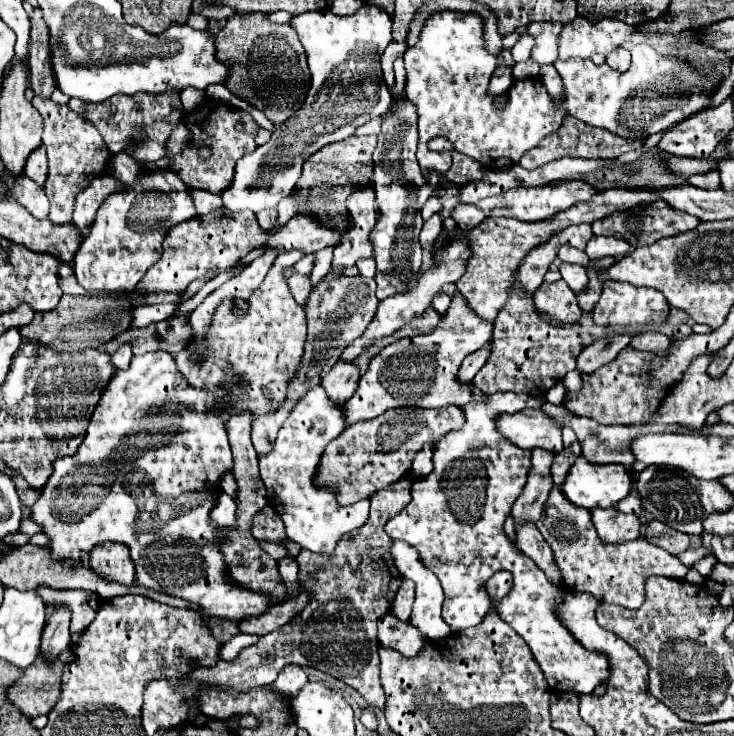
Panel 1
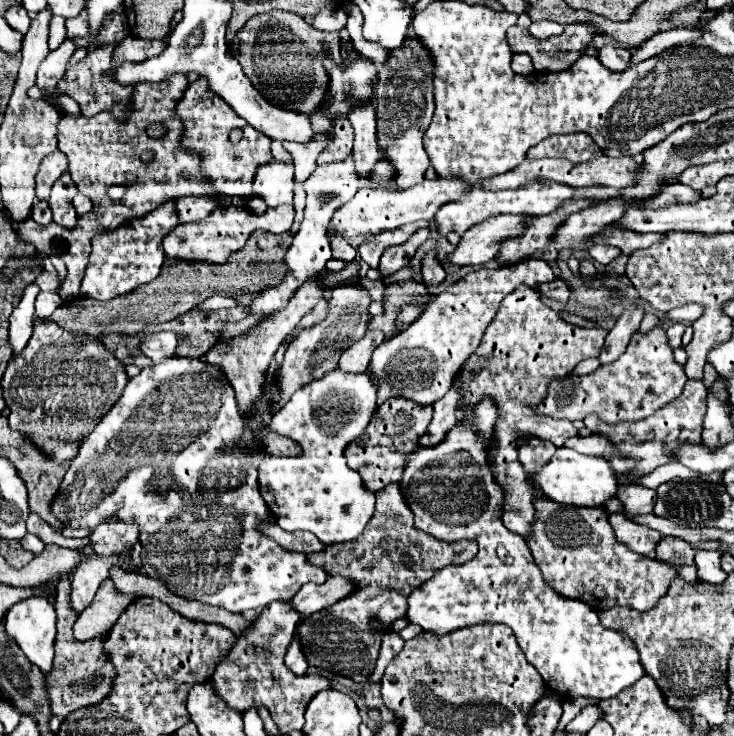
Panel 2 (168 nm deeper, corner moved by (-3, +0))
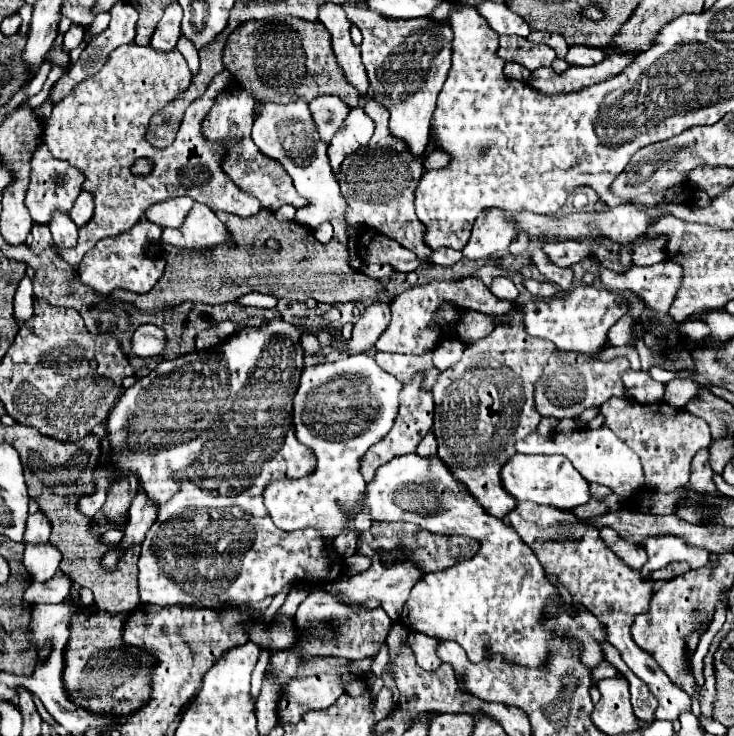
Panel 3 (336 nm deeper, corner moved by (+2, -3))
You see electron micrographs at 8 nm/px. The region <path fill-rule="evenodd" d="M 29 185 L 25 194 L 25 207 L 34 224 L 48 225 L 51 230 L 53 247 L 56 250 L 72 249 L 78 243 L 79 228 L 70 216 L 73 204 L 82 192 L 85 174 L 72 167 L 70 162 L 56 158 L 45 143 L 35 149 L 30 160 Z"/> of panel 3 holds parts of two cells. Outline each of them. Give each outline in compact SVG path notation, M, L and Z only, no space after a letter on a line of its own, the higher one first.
M45 143L35 149L35 153L31 156L30 167L29 185L24 203L34 224L49 225L53 214L70 214L73 204L82 192L82 186L86 181L85 174L72 167L70 162L54 157Z
M53 214L48 227L51 230L53 247L56 250L72 249L77 245L79 228L72 221L70 214Z

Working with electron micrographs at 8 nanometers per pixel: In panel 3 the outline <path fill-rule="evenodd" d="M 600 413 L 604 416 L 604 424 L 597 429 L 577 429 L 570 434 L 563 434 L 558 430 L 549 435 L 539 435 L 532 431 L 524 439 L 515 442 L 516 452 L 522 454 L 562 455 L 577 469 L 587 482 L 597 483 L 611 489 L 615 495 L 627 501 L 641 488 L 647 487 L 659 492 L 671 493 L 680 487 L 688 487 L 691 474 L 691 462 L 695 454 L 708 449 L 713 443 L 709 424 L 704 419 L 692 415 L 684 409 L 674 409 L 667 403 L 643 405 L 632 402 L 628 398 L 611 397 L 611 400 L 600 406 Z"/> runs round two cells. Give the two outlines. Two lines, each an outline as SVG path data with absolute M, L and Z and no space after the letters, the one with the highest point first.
M611 397L600 408L604 424L639 456L644 469L644 482L651 490L671 493L680 487L687 488L695 454L708 449L714 441L709 424L704 419L684 409L674 409L664 402L640 405L626 397Z
M603 424L597 429L577 429L570 434L563 434L558 430L551 431L549 435L539 435L532 431L524 439L515 442L516 452L522 454L562 455L577 469L587 482L597 483L611 489L615 495L627 501L641 488L646 487L644 482L644 469L642 463L627 444L621 441L613 431Z

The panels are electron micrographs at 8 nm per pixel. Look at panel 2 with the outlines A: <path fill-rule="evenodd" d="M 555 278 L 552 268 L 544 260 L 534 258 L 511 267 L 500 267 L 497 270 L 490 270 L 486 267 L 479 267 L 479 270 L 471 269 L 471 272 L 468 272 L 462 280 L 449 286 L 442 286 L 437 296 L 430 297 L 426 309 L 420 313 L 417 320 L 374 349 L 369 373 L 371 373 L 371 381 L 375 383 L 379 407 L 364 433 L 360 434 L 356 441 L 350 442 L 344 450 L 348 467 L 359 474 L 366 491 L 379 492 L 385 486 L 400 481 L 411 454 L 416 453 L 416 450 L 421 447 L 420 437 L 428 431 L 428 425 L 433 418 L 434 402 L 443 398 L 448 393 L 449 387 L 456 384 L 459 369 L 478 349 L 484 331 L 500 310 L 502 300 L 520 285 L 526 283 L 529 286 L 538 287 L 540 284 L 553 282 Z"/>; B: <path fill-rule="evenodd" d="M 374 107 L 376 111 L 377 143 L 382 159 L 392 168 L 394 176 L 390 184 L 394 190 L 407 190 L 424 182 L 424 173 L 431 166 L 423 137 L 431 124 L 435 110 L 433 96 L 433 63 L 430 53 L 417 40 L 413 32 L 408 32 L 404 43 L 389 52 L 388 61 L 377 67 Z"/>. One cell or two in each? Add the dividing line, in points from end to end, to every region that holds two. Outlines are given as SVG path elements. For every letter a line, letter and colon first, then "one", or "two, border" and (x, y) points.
A: two, border (379, 405), (389, 397), (405, 397), (422, 405), (432, 405)
B: one

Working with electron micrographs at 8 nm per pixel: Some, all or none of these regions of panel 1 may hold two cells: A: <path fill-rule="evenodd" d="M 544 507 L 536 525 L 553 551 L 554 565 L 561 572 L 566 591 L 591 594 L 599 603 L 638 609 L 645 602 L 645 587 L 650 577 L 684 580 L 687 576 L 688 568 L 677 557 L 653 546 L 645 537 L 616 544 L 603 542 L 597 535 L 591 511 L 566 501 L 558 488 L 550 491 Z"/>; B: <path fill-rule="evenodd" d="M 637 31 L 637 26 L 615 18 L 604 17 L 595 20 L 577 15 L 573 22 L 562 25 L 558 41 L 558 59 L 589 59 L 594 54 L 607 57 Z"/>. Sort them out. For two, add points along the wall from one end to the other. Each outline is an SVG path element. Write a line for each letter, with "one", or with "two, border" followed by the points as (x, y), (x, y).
A: one
B: one

